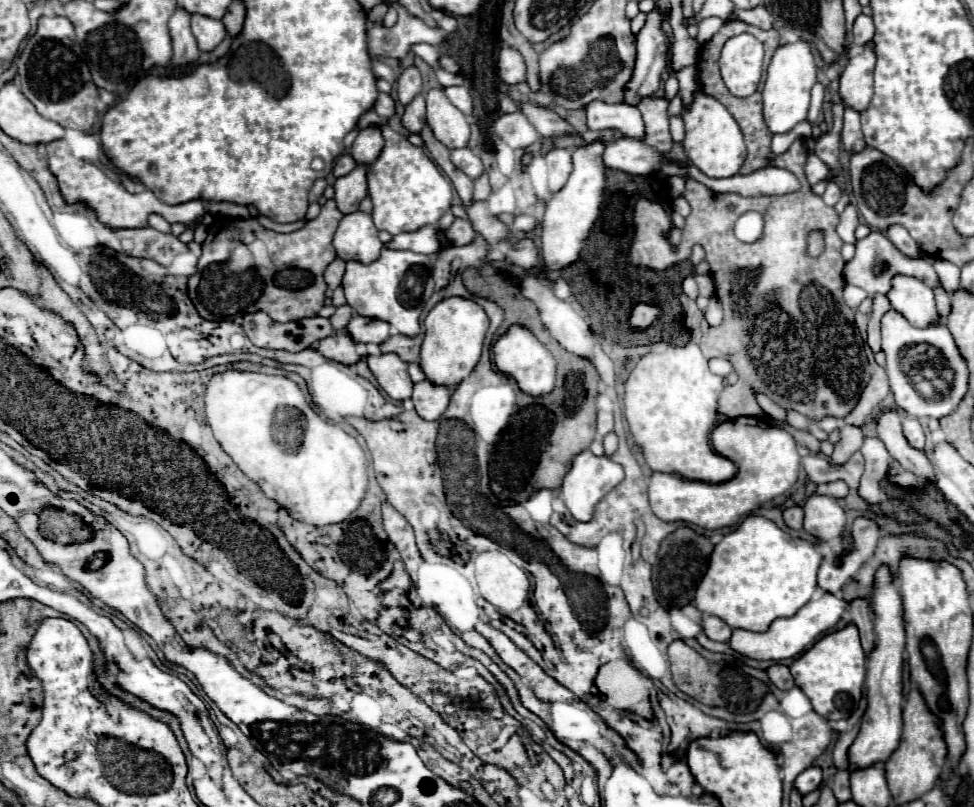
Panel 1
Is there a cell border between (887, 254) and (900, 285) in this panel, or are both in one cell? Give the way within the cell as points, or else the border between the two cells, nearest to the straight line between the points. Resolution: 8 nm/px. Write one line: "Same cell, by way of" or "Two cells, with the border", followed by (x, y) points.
Two cells, with the border (886, 295), (890, 290), (893, 276), (897, 274), (918, 278), (929, 286), (930, 289), (934, 289)

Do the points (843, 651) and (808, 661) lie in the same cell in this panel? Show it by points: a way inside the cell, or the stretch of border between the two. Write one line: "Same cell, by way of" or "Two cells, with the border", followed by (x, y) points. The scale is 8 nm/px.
Same cell, by way of (826, 659)

